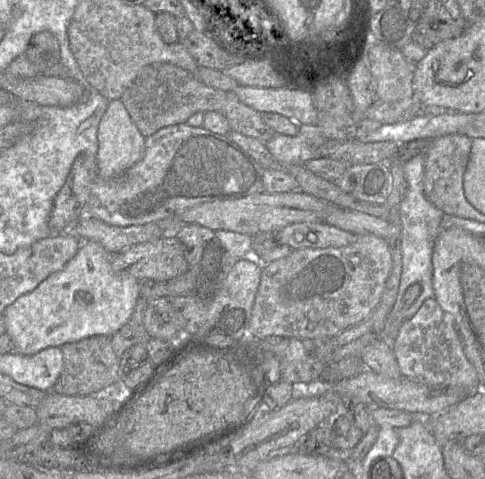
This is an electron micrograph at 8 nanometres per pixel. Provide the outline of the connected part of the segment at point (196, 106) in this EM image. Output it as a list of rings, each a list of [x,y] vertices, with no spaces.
[[[156,62],[143,67],[120,100],[145,138],[163,127],[186,123],[196,112],[209,111],[223,114],[228,120],[230,130],[261,142],[265,143],[275,134],[263,122],[261,113],[242,103],[233,91],[208,86],[195,78],[193,73],[170,63]]]

